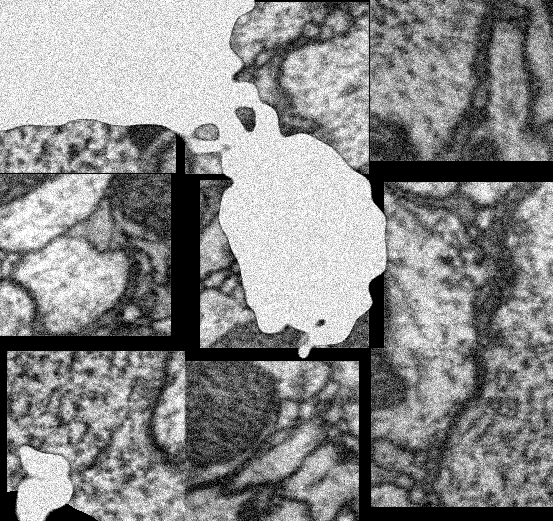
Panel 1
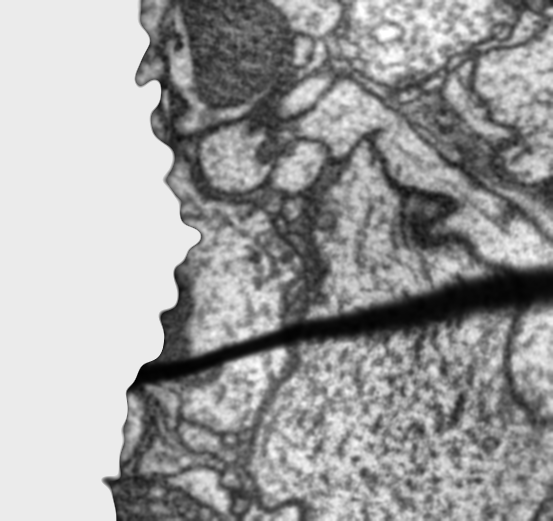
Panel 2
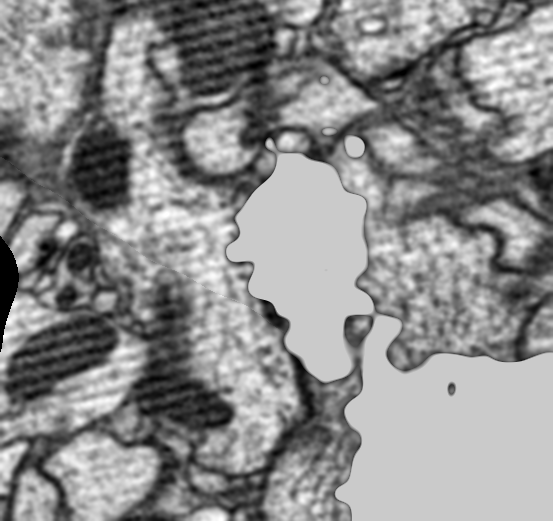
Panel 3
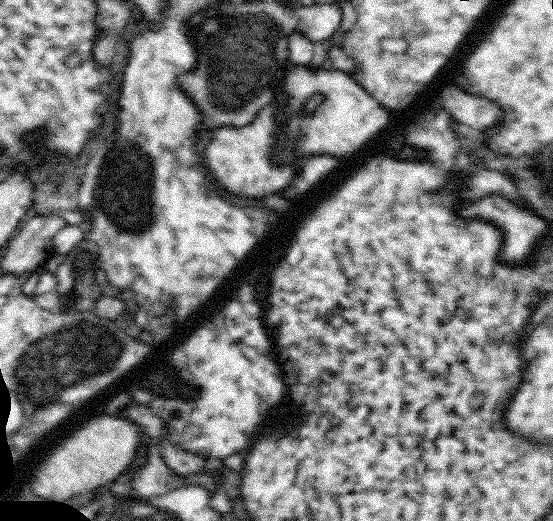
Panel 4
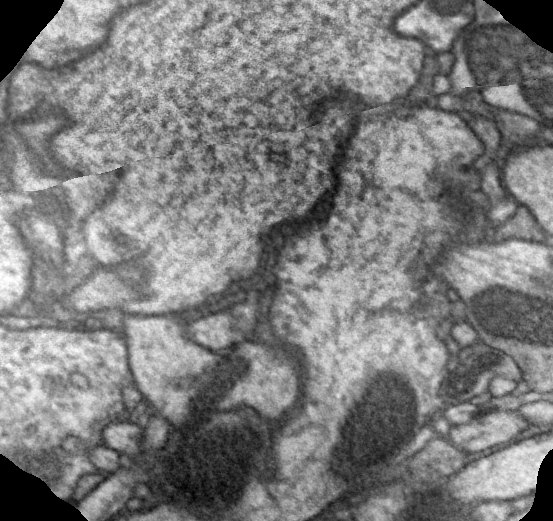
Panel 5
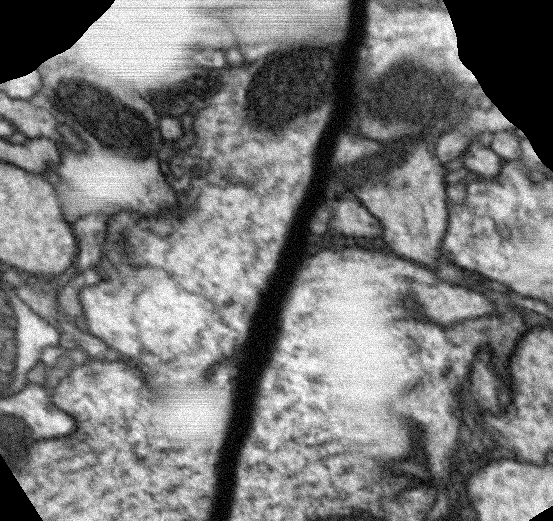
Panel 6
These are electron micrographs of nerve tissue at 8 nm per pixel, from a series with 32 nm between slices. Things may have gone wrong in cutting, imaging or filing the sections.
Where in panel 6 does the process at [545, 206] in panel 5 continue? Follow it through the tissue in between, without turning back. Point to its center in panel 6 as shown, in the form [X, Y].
[18, 219]

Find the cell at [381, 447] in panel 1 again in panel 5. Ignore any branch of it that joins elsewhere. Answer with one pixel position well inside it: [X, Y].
[485, 128]

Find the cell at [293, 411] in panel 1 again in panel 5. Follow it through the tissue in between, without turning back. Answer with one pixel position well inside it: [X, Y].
[156, 431]

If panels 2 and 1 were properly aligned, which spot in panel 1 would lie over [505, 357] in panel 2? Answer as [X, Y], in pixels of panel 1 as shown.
[149, 418]

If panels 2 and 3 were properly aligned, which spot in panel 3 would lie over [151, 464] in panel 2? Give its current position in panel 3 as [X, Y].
[162, 504]

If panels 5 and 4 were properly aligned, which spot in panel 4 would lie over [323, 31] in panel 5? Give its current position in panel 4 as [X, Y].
[346, 479]

